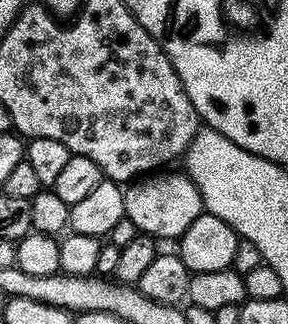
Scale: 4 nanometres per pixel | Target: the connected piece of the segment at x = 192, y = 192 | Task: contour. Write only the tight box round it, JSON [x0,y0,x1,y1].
[125,170,203,241]

